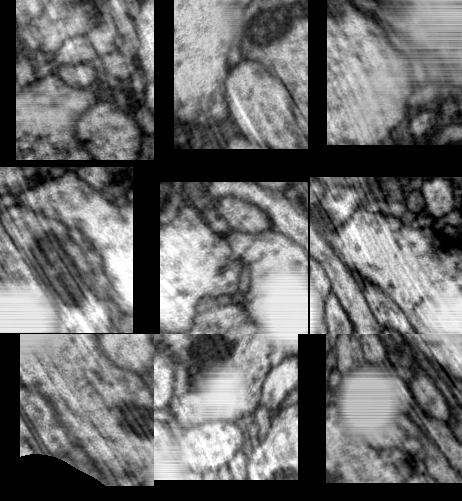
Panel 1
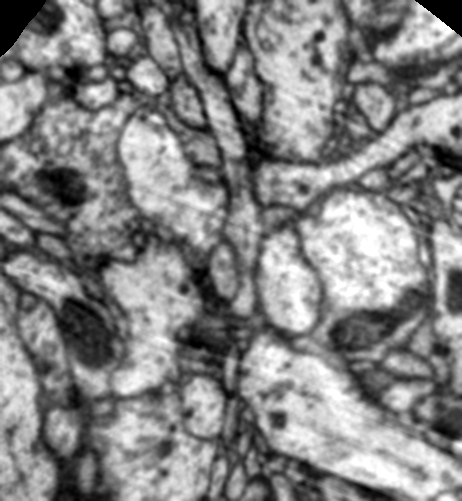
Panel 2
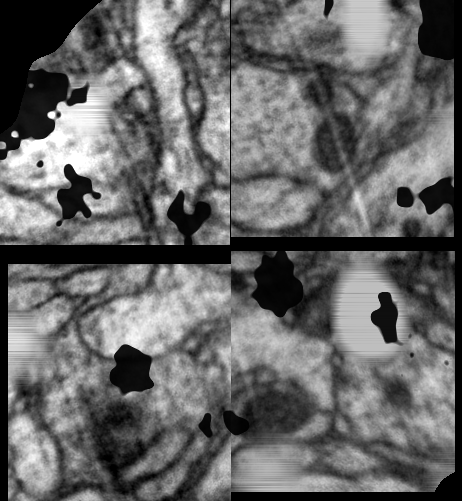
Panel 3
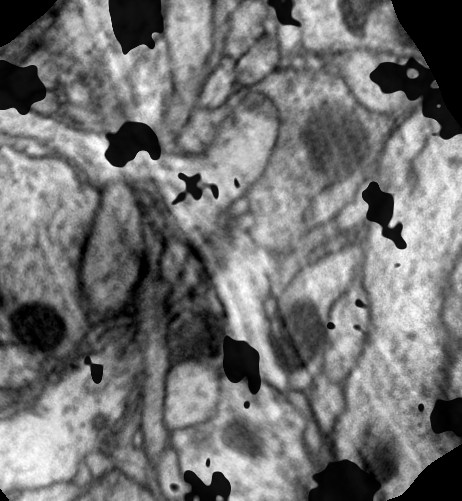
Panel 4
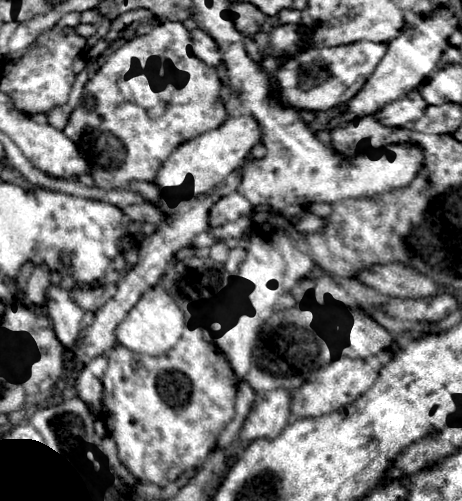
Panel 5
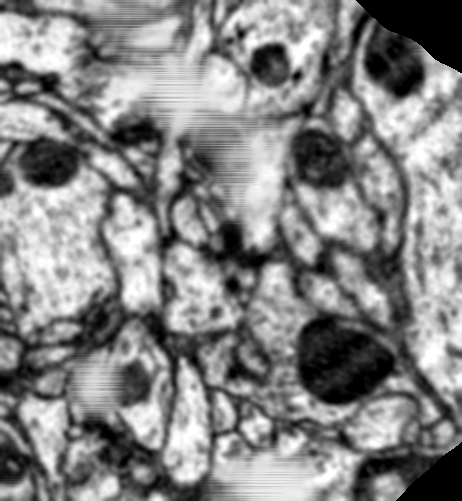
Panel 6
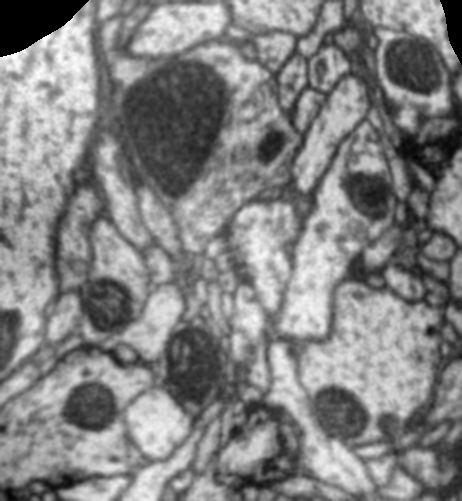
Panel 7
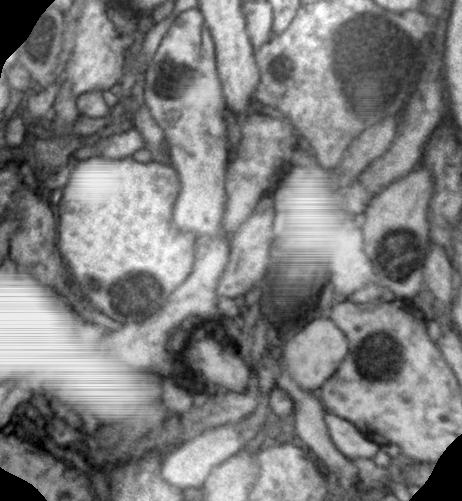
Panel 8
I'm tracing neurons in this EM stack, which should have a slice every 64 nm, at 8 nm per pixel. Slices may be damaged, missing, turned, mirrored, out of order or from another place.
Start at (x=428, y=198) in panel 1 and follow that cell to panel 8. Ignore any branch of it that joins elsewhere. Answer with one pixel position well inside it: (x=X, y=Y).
(x=97, y=63)

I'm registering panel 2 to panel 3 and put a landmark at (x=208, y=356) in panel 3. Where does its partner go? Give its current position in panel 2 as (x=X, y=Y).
(x=141, y=245)

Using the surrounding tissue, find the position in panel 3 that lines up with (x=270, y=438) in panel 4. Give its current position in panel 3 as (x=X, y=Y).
(x=389, y=413)

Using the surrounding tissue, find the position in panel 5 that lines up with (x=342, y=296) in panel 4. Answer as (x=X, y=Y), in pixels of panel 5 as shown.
(x=357, y=359)

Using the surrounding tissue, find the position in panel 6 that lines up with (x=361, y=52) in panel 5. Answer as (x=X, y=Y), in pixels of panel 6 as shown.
(x=145, y=433)

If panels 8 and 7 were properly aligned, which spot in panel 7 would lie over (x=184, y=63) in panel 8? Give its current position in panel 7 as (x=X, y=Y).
(x=361, y=175)

